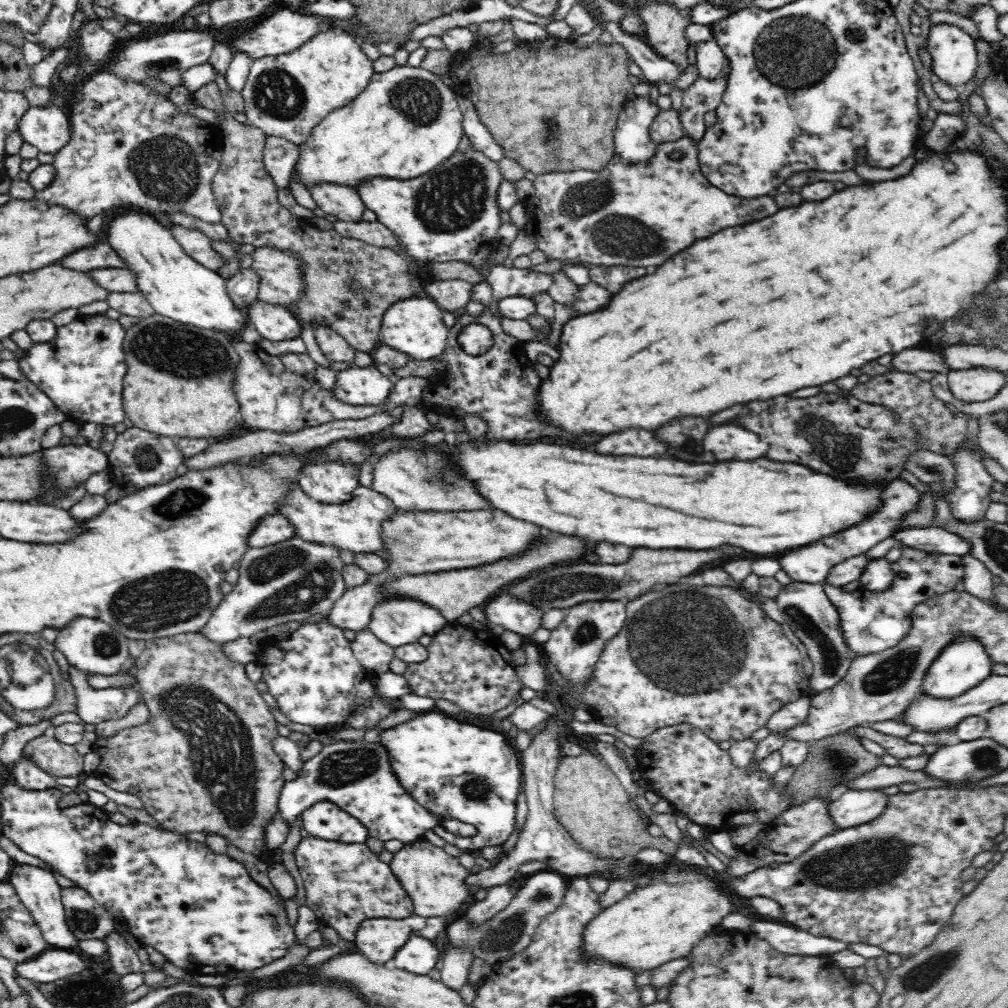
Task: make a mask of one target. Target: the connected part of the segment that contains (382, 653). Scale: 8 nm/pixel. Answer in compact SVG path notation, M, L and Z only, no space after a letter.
M368 629L358 632L351 642L351 650L362 667L376 673L388 672L395 658L394 650Z

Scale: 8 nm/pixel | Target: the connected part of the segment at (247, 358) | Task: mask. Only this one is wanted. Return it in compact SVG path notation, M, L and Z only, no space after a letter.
M244 341L235 342L234 348L240 357L238 368L234 370L234 394L240 402L240 414L246 426L258 430L298 432L302 428L320 426L333 420L362 420L399 406L417 405L421 402L422 388L428 383L426 377L400 378L393 381L384 404L352 406L336 399L330 389L323 388L315 379L290 372L279 355L271 356L258 345Z

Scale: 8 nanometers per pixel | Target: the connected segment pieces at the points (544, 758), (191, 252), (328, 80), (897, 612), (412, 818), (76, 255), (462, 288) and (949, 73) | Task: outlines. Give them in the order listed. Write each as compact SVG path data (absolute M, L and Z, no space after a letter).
M565 713L558 716L552 716L547 729L540 732L535 740L532 741L528 749L520 754L521 769L523 776L522 790L526 794L526 803L528 806L524 825L519 832L518 840L512 850L502 854L499 861L486 869L478 872L468 872L464 878L464 883L472 888L486 888L506 884L508 880L517 876L518 870L522 864L530 861L544 862L548 870L556 871L566 878L578 878L587 876L610 876L611 880L630 880L634 881L636 887L647 885L658 875L651 872L648 868L640 866L634 857L628 858L600 858L595 854L586 852L576 844L570 834L560 826L560 822L555 817L553 799L554 799L554 780L560 758L564 755L560 744L563 742L566 732L569 728L564 725L564 721L559 719L569 719Z
M168 224L168 226L172 236L188 253L188 256L206 268L218 271L218 268L222 266L222 259L218 257L216 251L212 251L211 238L203 232L182 225Z
M326 29L296 52L254 59L241 92L246 104L247 122L262 129L267 136L303 145L320 120L324 120L328 112L352 103L374 74L373 61L362 53L353 36L340 30Z
M912 548L902 550L902 558L891 564L891 568L895 574L894 579L892 585L883 592L872 592L864 588L843 592L842 588L823 584L827 598L838 611L838 629L853 659L888 651L901 643L910 632L915 606L954 591L964 574L960 556L925 554Z
M363 738L356 742L338 741L325 744L320 753L303 763L296 778L285 780L282 786L278 818L283 819L290 830L298 816L320 802L334 803L358 819L366 827L368 836L382 841L401 840L403 843L410 843L422 839L427 830L438 825L461 837L471 837L477 833L472 824L432 814L427 808L416 803L396 779L384 746L366 742Z
M96 244L96 246L88 246L88 248L80 248L76 252L72 252L66 258L60 258L60 262L56 262L64 268L72 268L72 270L96 270L96 268L124 268L124 264L116 258L116 252L112 252L108 248L108 244Z
M462 279L432 280L428 282L426 296L434 299L441 309L458 314L471 301L473 286Z
M948 23L931 25L927 50L932 58L934 81L942 81L957 91L976 75L978 56L970 34Z

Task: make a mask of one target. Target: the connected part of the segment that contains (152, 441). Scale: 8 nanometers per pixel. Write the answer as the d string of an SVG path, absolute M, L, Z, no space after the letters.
M131 427L117 434L109 455L109 472L118 485L136 484L141 489L166 484L178 474L178 466L185 456L177 447L176 440L170 436L160 436L147 430Z

